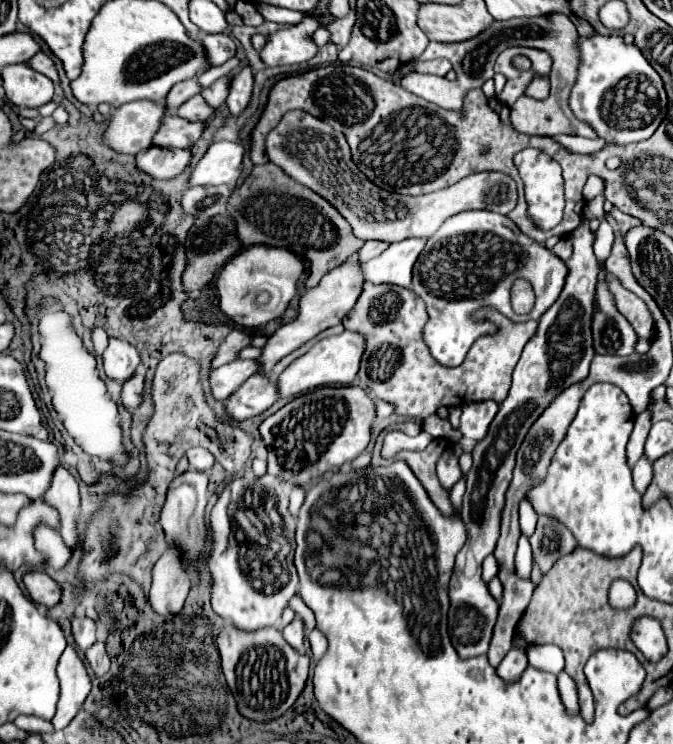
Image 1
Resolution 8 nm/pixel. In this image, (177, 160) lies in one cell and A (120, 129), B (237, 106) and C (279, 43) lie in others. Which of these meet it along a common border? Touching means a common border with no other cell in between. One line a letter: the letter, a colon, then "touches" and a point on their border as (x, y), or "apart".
A: touches (143, 149)
B: apart
C: apart

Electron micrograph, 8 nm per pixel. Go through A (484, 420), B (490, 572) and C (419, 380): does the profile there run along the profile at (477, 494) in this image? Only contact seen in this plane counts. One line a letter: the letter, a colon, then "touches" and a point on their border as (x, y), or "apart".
A: touches (487, 429)
B: touches (481, 568)
C: touches (517, 362)

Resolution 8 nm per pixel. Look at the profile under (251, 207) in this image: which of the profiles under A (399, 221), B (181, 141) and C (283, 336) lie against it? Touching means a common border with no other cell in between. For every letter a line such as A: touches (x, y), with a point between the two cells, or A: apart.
A: touches (320, 195)
B: apart
C: touches (326, 273)

